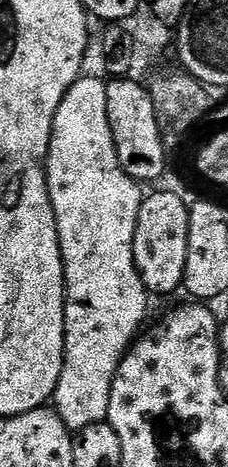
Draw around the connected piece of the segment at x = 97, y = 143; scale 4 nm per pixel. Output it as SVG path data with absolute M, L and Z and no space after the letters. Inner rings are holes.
M82 77L76 79L71 89L67 89L51 129L49 156L45 159L45 180L49 186L49 200L55 213L65 266L65 360L51 406L63 425L76 433L87 429L87 425L108 420L115 373L125 360L126 351L146 326L145 314L149 311L151 300L151 293L137 272L133 248L143 191L119 165L107 117L106 80Z

